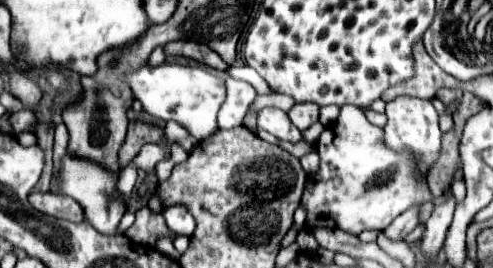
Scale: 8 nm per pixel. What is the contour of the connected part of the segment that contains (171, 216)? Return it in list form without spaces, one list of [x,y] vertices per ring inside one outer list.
[[[174,205],[174,207],[164,209],[164,219],[166,219],[166,225],[178,235],[188,237],[194,233],[194,217],[182,205]]]

